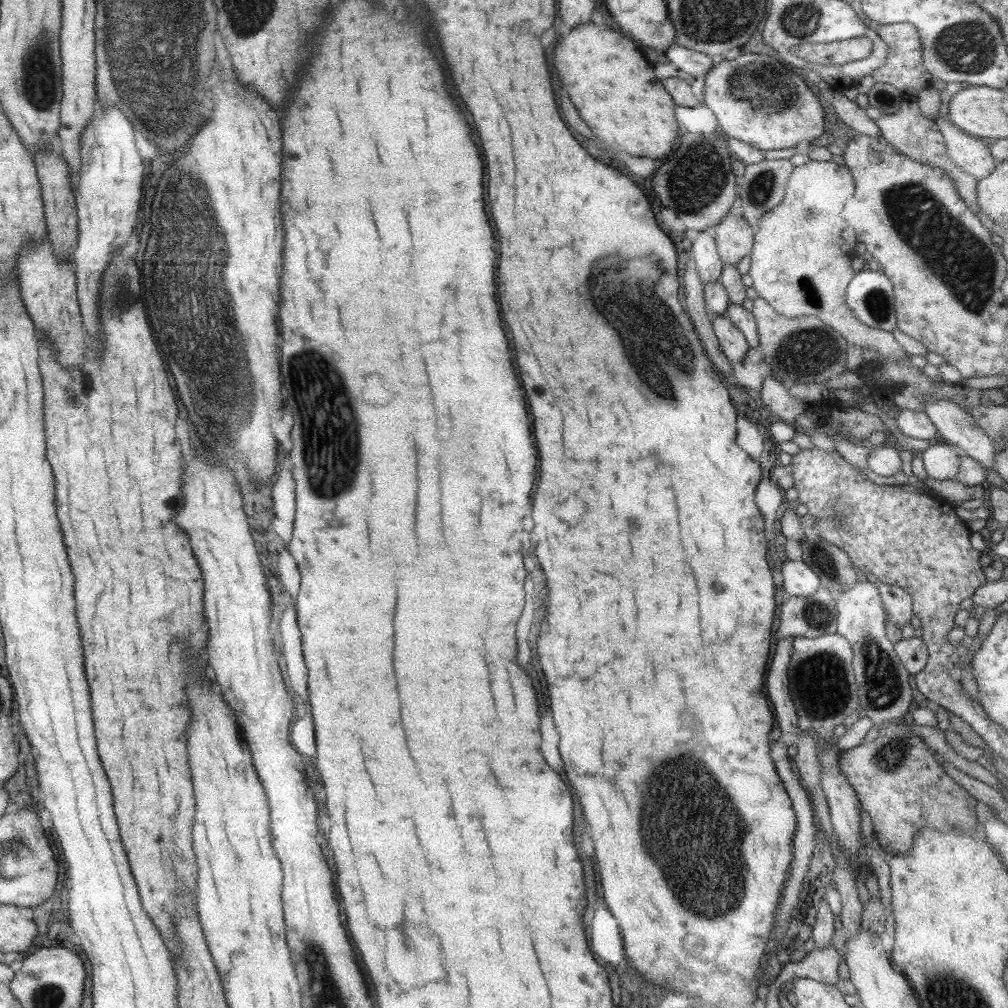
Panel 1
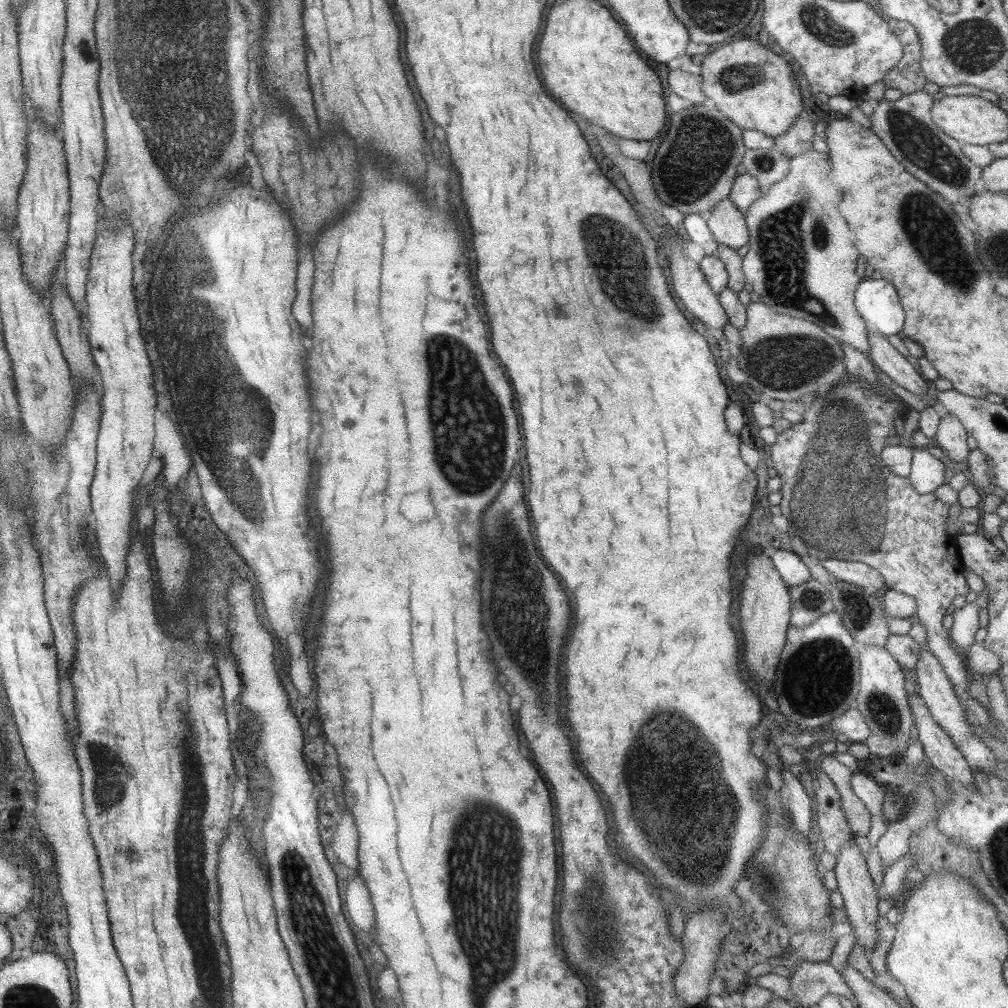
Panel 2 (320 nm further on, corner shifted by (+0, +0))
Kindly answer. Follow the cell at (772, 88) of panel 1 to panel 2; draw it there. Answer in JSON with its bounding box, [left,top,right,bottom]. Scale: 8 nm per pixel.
[700,38,803,138]

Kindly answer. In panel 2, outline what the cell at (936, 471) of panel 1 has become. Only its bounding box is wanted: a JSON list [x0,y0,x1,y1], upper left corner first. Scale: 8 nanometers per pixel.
[909,448,945,494]

